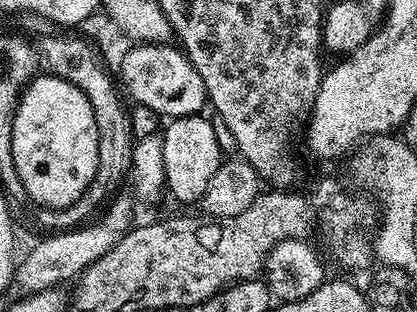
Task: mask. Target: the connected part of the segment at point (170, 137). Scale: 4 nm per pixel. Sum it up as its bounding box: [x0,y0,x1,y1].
[162,115,222,204]

